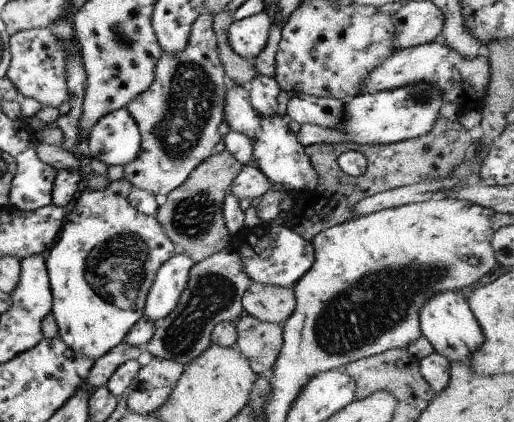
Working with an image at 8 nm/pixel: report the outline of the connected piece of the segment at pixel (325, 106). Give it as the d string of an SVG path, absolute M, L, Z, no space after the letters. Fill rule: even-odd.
M294 95L286 106L286 116L301 125L312 123L333 129L341 119L344 104L332 97Z

